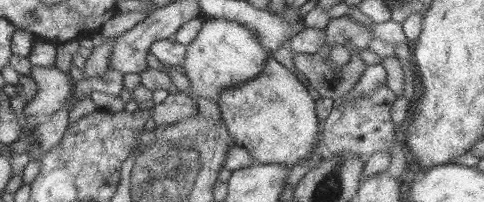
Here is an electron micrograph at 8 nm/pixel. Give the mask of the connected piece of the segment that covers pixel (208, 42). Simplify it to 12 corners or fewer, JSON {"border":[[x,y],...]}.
{"border":[[210,18],[186,46],[196,98],[257,79],[270,59],[256,31]]}

